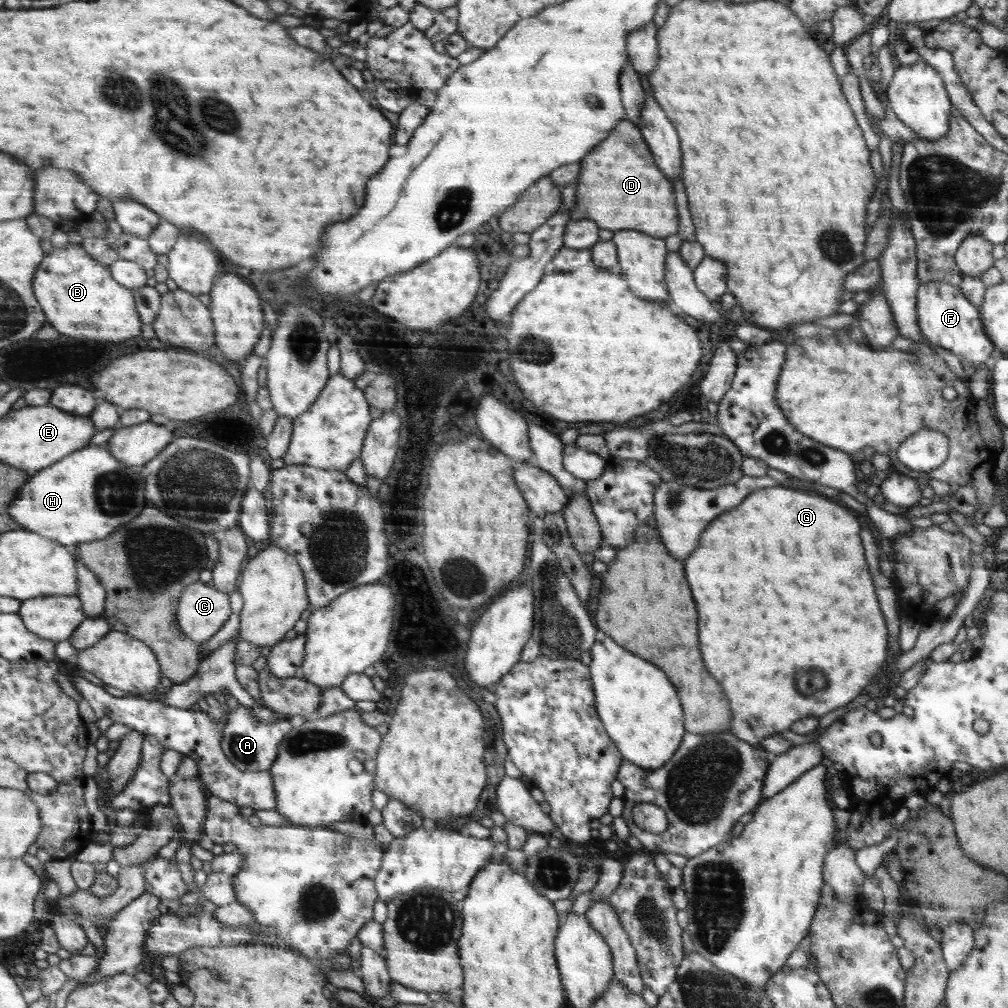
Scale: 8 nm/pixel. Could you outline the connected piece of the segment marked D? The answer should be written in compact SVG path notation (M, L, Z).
M625 118L595 148L588 160L578 162L576 205L570 209L572 221L590 218L613 233L632 230L658 239L677 234L678 212L672 184L654 164L640 128Z

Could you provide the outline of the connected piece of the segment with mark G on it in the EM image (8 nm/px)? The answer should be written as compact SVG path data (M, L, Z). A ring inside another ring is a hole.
M776 486L776 488L766 488L766 490L756 492L756 496L748 496L748 500L744 500L740 508L734 508L732 512L726 512L724 516L720 516L720 520L716 520L716 524L712 524L712 528L704 532L702 558L700 558L700 548L696 548L696 552L692 552L692 556L684 562L688 564L688 582L692 584L692 592L696 592L696 604L700 604L700 630L702 630L704 660L708 660L708 668L712 668L712 676L716 676L716 680L724 684L724 690L728 692L728 700L732 700L732 712L736 712L736 720L732 720L730 731L756 748L761 748L762 742L768 736L790 729L794 722L806 716L821 718L837 710L837 707L846 707L848 702L853 701L858 696L858 692L862 692L862 688L876 676L876 672L886 660L888 630L880 614L876 596L874 596L874 586L872 586L872 578L864 560L864 550L862 550L858 532L860 530L858 530L856 518L842 506L834 504L832 500L818 494L808 494L808 492L804 494L800 490Z

